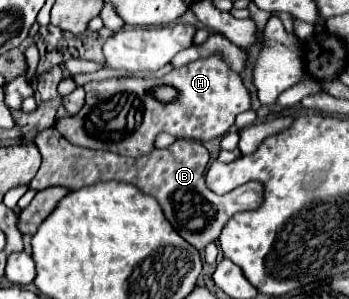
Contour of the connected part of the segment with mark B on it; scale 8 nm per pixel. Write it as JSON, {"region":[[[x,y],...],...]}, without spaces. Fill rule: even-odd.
{"region":[[[47,128],[35,136],[35,144],[43,156],[43,164],[35,178],[29,182],[31,190],[45,190],[51,186],[63,186],[69,190],[79,190],[97,182],[129,182],[137,186],[143,194],[153,196],[163,208],[165,218],[171,226],[197,250],[203,250],[209,242],[217,242],[219,230],[231,214],[241,210],[259,208],[263,202],[263,184],[247,182],[239,192],[229,192],[225,196],[213,194],[205,186],[205,168],[209,162],[209,152],[201,142],[175,140],[167,148],[153,148],[149,154],[139,158],[125,158],[121,154],[111,154],[105,150],[91,150],[71,144],[57,130]],[[195,146],[195,148],[193,148]]]}

